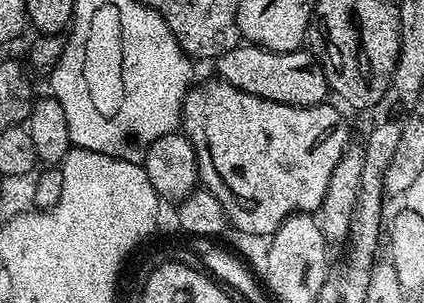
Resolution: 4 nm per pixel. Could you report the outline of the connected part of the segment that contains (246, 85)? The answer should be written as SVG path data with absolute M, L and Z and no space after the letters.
M241 44L221 54L215 59L214 66L220 73L217 74L219 81L228 82L242 92L250 92L259 98L281 102L287 106L308 106L308 100L318 96L318 92L322 92L325 99L330 94L324 69L320 67L315 54L304 48L274 52L261 46Z

